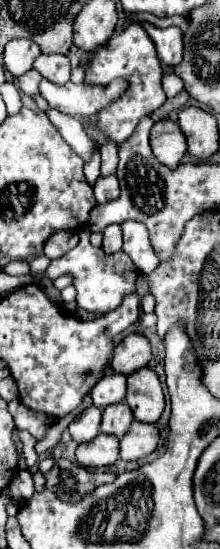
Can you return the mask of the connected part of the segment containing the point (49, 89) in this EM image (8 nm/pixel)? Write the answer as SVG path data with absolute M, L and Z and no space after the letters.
M41 80L39 94L47 100L51 108L57 108L65 114L79 114L79 116L95 116L101 108L109 106L117 100L127 88L125 80L115 80L107 88L89 86L89 84L73 84L67 82L63 86L55 86L53 82Z

